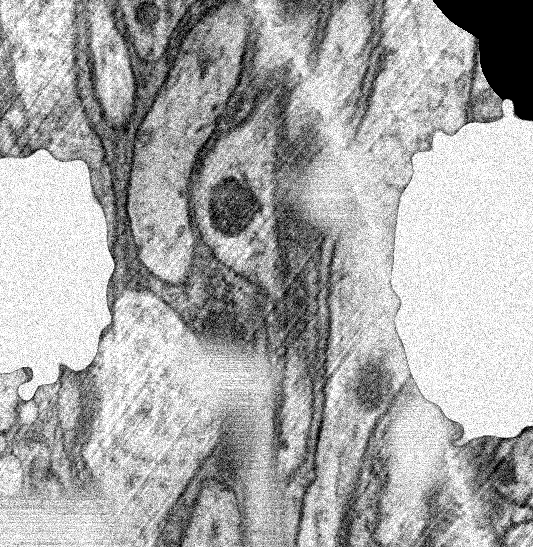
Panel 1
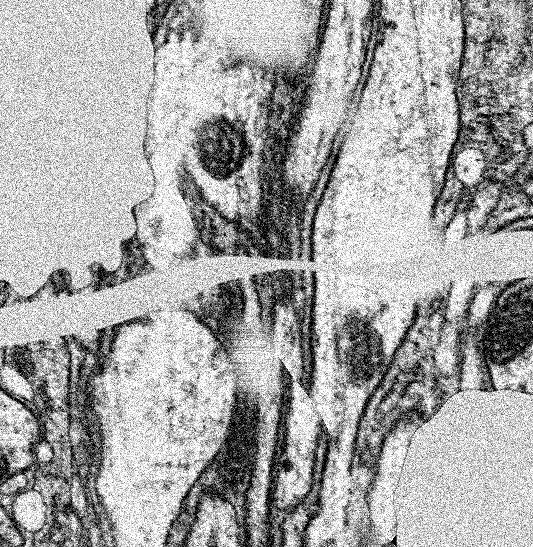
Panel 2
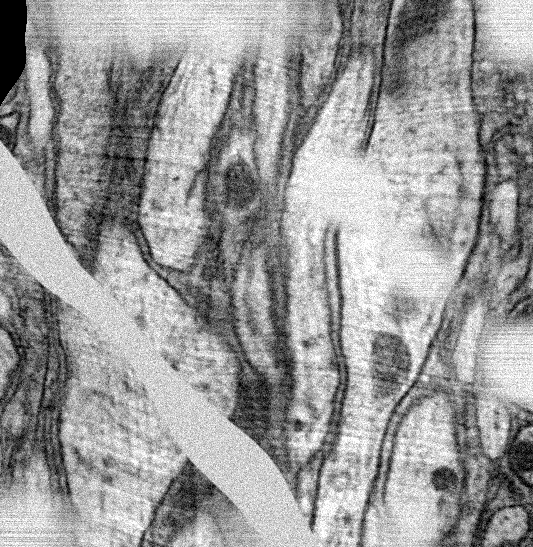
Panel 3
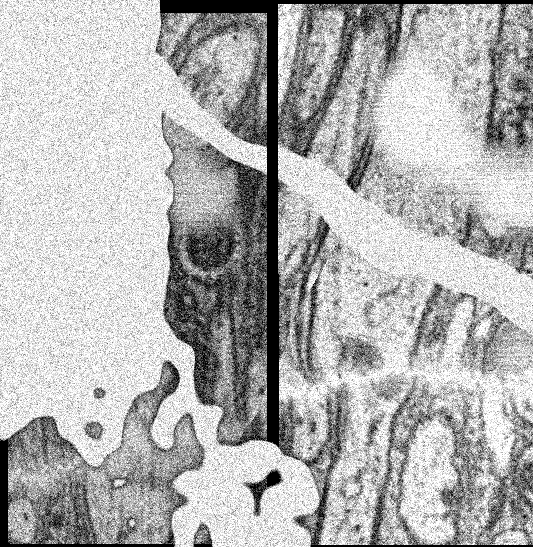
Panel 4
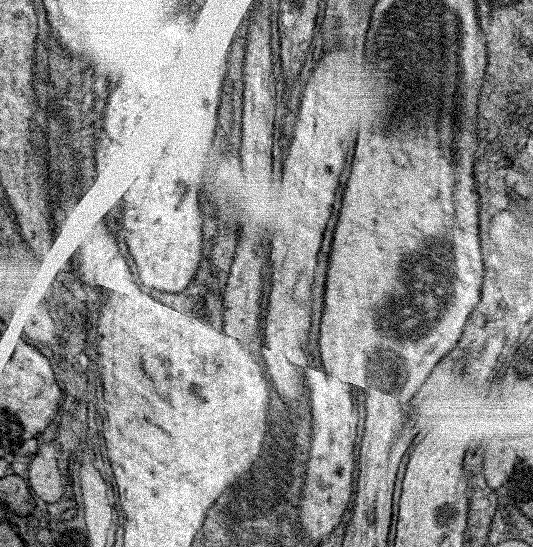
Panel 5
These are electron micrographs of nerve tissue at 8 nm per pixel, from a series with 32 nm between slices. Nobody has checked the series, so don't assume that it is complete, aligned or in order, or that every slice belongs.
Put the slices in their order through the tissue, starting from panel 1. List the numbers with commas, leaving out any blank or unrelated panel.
1, 2, 4, 3, 5

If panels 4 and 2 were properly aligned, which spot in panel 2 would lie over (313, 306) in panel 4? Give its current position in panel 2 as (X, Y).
(313, 282)

